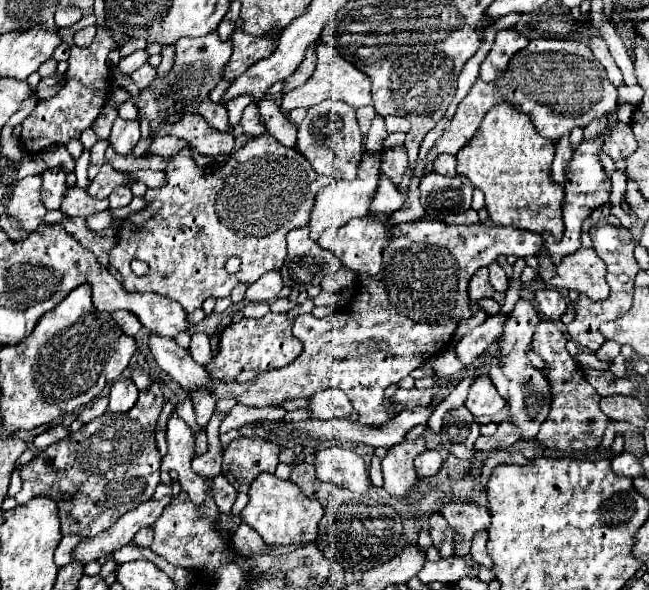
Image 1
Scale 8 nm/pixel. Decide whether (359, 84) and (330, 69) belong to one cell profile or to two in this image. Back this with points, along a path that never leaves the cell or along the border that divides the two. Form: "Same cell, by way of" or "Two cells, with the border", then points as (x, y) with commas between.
Same cell, by way of (340, 83)

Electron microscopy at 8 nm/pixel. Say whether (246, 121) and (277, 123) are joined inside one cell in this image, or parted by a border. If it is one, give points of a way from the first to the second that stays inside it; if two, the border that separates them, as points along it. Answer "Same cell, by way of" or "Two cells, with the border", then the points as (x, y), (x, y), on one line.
Two cells, with the border (257, 103), (260, 119), (262, 120), (262, 123), (265, 125), (266, 133)

